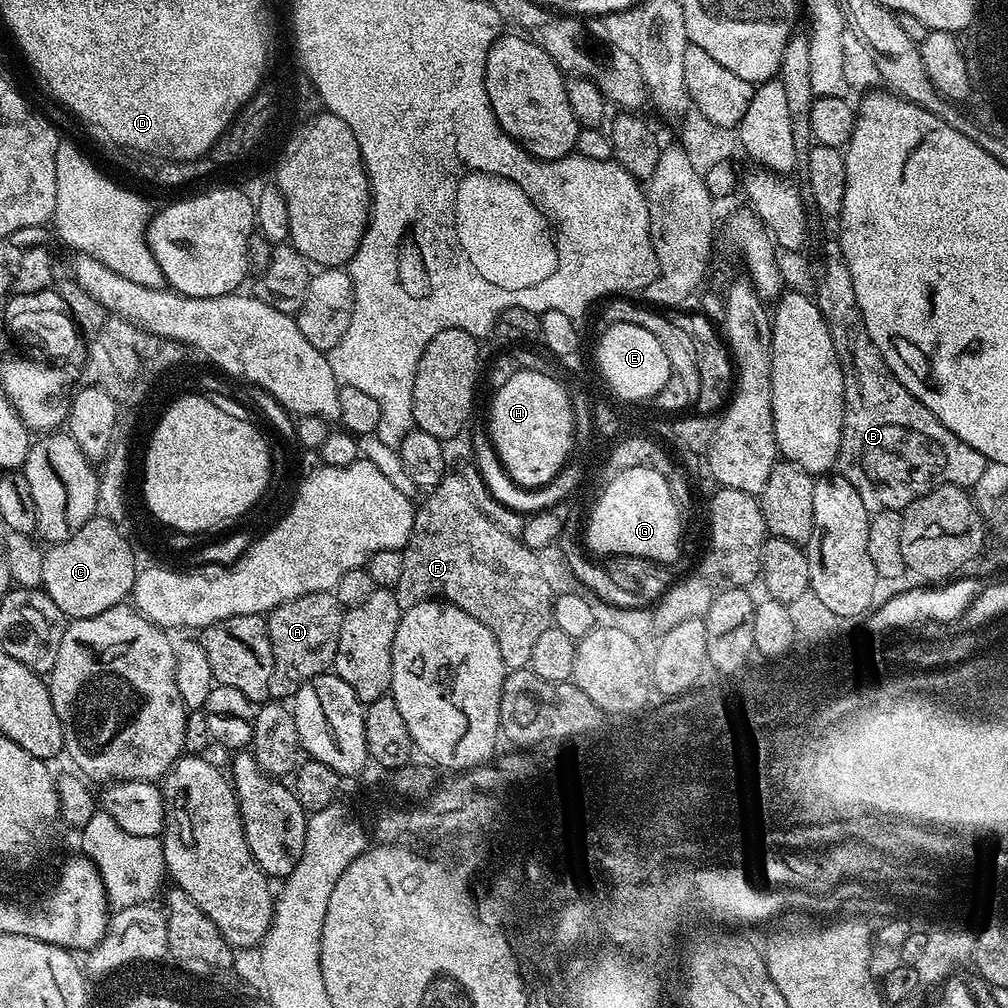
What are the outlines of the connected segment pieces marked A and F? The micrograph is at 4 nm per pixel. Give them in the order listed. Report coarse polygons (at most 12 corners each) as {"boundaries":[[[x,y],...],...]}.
{"boundaries":[[[335,591],[267,613],[273,697],[333,667],[345,611]],[[462,477],[415,509],[394,589],[447,601],[524,667],[553,627],[541,557]]]}

